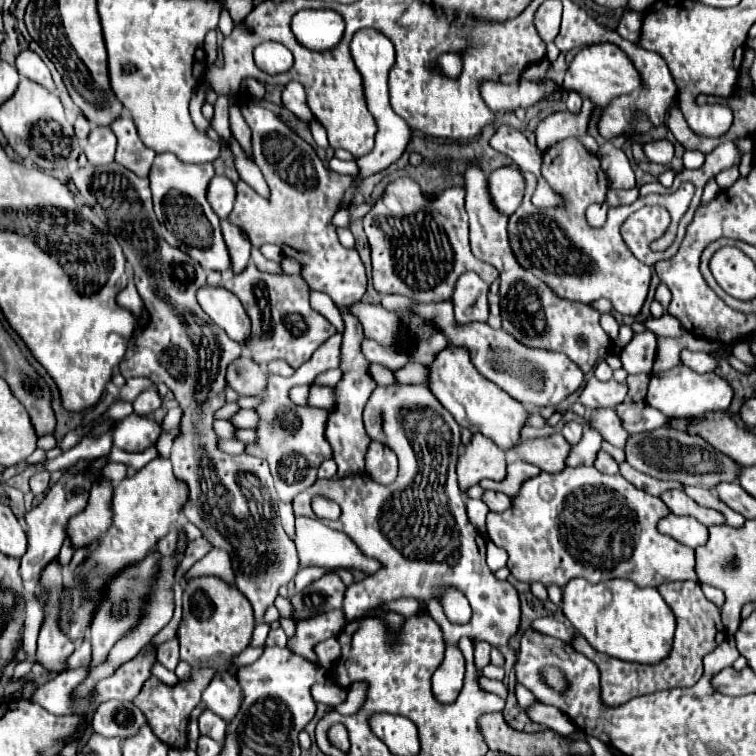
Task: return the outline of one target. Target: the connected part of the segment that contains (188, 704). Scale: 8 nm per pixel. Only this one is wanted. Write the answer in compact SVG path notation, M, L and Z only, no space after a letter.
M191 668L189 678L179 680L179 682L173 684L173 686L169 686L169 684L157 680L155 676L151 676L151 678L143 684L139 696L135 696L135 706L137 706L139 710L143 710L143 714L145 714L147 722L149 722L153 734L155 734L163 744L167 744L169 748L177 748L177 750L187 748L185 728L187 728L189 716L191 716L191 712L195 710L195 706L199 704L199 700L201 700L201 690L207 686L207 682L213 678L213 674L215 674L213 668Z

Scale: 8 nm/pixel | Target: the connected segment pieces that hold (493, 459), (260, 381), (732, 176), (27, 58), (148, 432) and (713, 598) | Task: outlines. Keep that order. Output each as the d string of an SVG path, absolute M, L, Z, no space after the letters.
M473 434L471 442L463 446L463 454L457 460L457 476L461 490L477 484L483 478L503 480L505 452L495 446L483 434Z
M239 356L227 368L227 386L239 396L259 396L267 384L267 374L249 356Z
M733 166L733 168L727 168L727 170L723 170L723 172L717 174L717 184L719 184L721 190L725 190L725 188L729 188L737 178L739 178L739 166Z
M23 50L17 56L17 70L21 76L39 82L41 86L45 86L47 90L55 90L55 84L51 80L51 72L45 66L45 62L33 52L33 50Z
M131 414L125 420L117 422L113 432L113 446L127 452L143 452L149 446L155 446L161 436L161 424L153 418Z
M701 584L701 589L709 601L713 602L718 607L722 607L725 602L725 596L721 590L707 584Z

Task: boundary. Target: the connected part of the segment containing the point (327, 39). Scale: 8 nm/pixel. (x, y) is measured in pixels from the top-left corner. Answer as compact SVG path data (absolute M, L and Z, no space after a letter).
M305 9L293 16L291 30L301 46L323 52L335 48L341 42L345 34L345 22L333 10Z

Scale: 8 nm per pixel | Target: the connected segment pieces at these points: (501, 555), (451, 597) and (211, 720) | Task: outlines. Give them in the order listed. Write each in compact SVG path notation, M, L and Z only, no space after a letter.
M493 542L487 544L487 566L491 568L491 572L503 568L507 564L507 552L503 548L495 548Z
M449 588L444 593L440 600L448 620L457 624L467 623L472 616L472 610L462 592Z
M203 708L203 712L199 714L199 730L201 730L201 734L207 734L213 740L223 742L225 740L225 728L227 728L225 720L221 720L217 714L211 714L209 710Z

